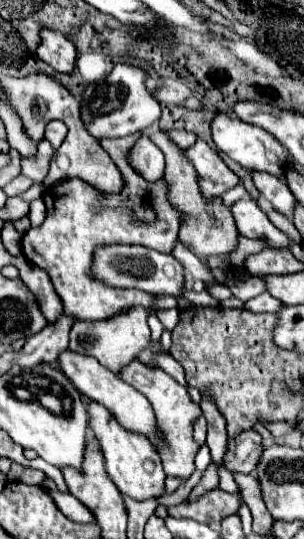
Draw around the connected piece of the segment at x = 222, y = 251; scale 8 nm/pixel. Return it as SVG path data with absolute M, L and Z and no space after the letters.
M158 129L158 131L150 133L150 139L166 155L166 173L164 175L166 175L166 179L170 179L170 203L174 203L174 207L178 207L180 211L186 211L186 223L180 229L180 241L204 264L210 255L226 255L230 249L236 247L236 237L238 237L236 223L234 223L230 209L222 209L222 197L208 199L202 195L202 191L198 187L198 173L196 173L194 165L184 155L184 149L180 149L166 131Z

